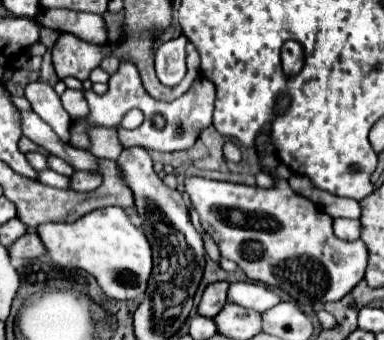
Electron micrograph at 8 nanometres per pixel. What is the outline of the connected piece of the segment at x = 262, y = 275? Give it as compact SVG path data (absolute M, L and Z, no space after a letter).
M259 153L259 157L261 169L264 169L274 179L275 188L271 188L271 190L265 190L259 186L245 186L245 184L201 177L186 177L184 179L185 191L189 195L193 208L199 214L201 226L215 240L221 256L227 260L233 260L247 274L249 280L279 288L291 298L297 296L299 306L311 306L311 294L313 294L313 306L317 302L327 304L327 302L341 300L365 276L365 266L367 266L365 244L361 240L345 242L345 240L335 238L333 228L331 228L333 218L329 214L325 214L309 198L295 194L285 180L275 178L271 174L271 170L279 164L276 156Z

